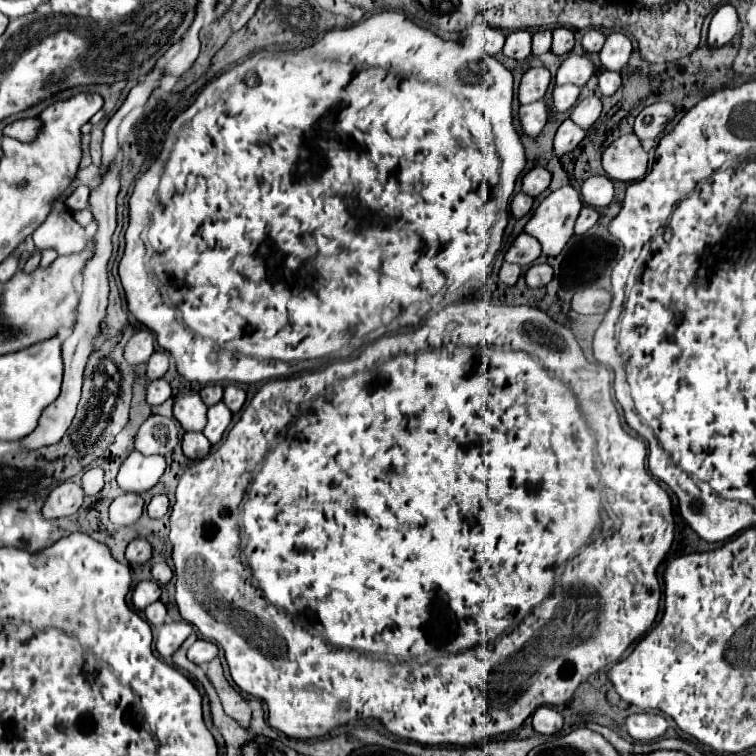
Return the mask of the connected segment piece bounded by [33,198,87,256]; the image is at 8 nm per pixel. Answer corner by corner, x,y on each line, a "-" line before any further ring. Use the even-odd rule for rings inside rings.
59,198
51,204
51,212
47,214
45,222
33,232
33,242
39,252
45,248
55,248
63,256
83,250
87,232
73,220
71,210
65,206
63,198

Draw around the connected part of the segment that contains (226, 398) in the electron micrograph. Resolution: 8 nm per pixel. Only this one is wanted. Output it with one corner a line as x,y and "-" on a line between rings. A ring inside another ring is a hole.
225,386
225,394
223,394
223,402
229,406
231,412
239,412
245,404
245,392
239,386

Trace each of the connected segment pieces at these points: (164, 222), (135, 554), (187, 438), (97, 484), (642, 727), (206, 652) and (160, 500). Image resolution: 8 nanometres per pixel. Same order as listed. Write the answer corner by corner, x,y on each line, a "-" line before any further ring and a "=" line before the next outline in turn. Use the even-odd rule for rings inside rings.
385,10
373,14
351,28
330,30
322,40
305,49
281,50
280,53
271,54
267,50
258,52
247,62
237,64
204,86
195,102
171,124
170,128
183,125
183,130
179,130
179,138
173,146
171,158
167,160
167,170
161,174
159,188
151,198
141,198
139,186
135,186
135,192
129,200
125,254
119,262
119,278
125,290
127,308
141,324
155,332
159,346
171,352
177,372
185,380
199,382
201,386
217,382
255,384
271,378
287,378
295,372
307,370
309,360
325,358
341,350
353,338
377,340
379,336
397,333
401,328
418,326
422,318
434,310
433,304
442,304
444,307
459,299
473,297
473,290
481,287
489,278
493,260
501,250
503,234
510,218
509,196
513,194
515,180
527,162
519,132
513,126
513,74
493,56
469,60
463,44
441,40
431,30
413,24
403,12
-
435,82
449,90
443,90
-
207,94
213,96
209,104
-
467,98
471,98
473,106
467,102
-
343,134
355,134
355,142
341,138
-
157,278
175,278
181,282
181,322
177,322
175,310
163,302
157,290
=
135,538
133,542
129,542
125,558
131,564
147,564
153,558
153,546
143,538
=
185,432
183,440
183,454
191,460
199,460
199,458
205,458
211,450
211,444
209,440
201,434
201,432
=
101,468
87,470
81,478
81,486
83,486
87,496
93,496
93,494
101,492
101,488
103,488
103,470
=
655,712
633,714
627,718
627,732
633,740
639,742
651,742
655,738
661,738
665,730
667,730
667,720
=
197,640
197,642
189,648
189,652
187,652
189,660
195,662
195,664
199,664
199,666
211,662
217,654
219,654
219,648
217,648
213,642
207,642
207,640
=
165,494
153,496
151,502
149,502
149,506
147,506
147,514
151,518
163,518
167,514
167,510
169,510
169,500
167,500

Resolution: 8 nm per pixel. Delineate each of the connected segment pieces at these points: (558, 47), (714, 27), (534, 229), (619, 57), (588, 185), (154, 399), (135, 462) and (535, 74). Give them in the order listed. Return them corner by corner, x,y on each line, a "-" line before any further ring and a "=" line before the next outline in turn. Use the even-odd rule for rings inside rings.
555,28
553,30
553,46
551,52
561,56
561,54
569,54
573,50
573,30
567,28
=
723,4
717,8
717,12
711,18
707,44
709,46
725,46
733,40
733,36
739,32
739,16
733,4
=
573,186
551,192
525,224
525,232
539,240
545,256
557,256
573,236
573,226
583,208
581,196
=
611,32
611,34
607,36
605,46
603,46
601,52
599,52
601,64
603,64
607,70
619,72
619,70
627,64
629,56
631,56
631,50
633,50
633,46
631,46
629,36
625,36
623,32
=
591,176
581,186
585,204
593,208
605,208
613,200
613,180
607,176
=
161,378
161,380
153,380
153,382
147,386
147,396
145,396
145,400
147,400
149,406
159,406
159,404
163,404
163,402
169,400
169,398
171,398
171,386
169,386
169,382
165,382
163,378
=
133,450
127,460
121,464
117,474
117,484
125,492
147,492
151,490
165,472
165,458
163,456
143,456
141,452
=
529,68
519,84
519,102
521,104
531,104
537,102
545,96
547,88
551,82
551,74
547,68

